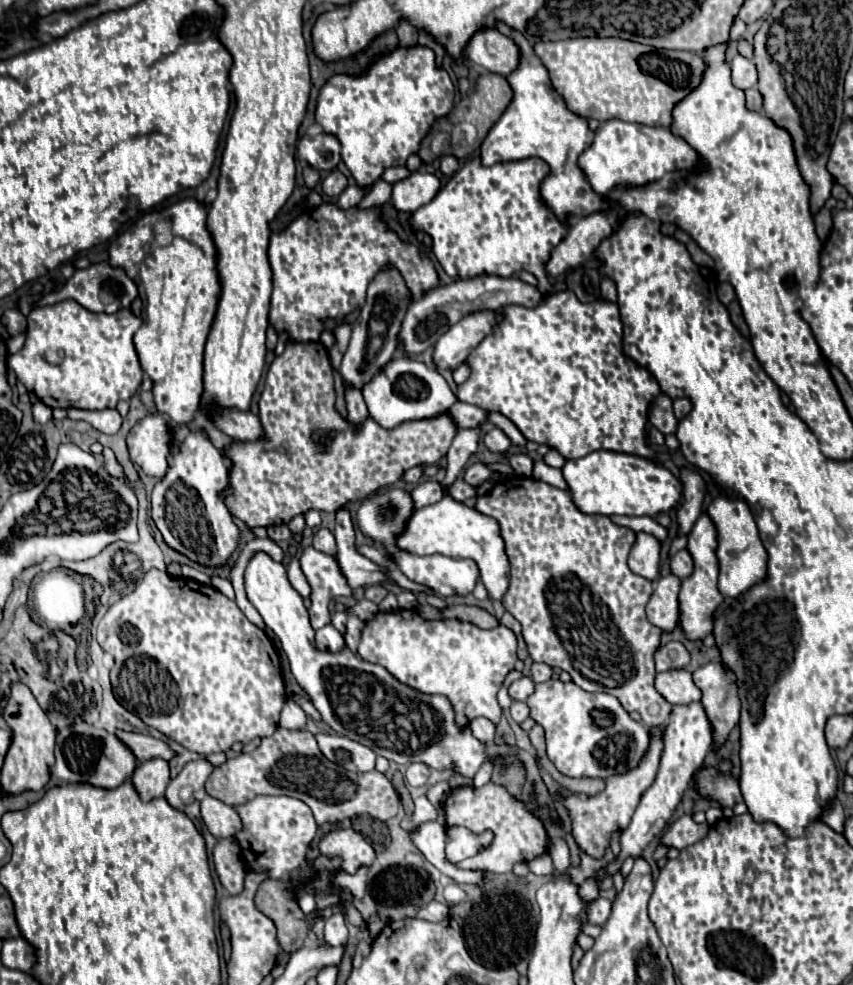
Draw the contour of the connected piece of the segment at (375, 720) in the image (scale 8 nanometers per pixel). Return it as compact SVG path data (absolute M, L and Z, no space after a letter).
M255 552L245 570L245 592L267 628L281 640L295 680L311 696L323 722L337 734L369 746L375 754L397 764L423 762L431 768L455 766L457 772L469 778L473 778L479 766L489 760L485 756L485 744L471 734L469 726L463 730L455 726L447 698L419 694L395 680L383 666L359 660L347 648L339 654L315 650L315 632L309 624L307 608L303 606L299 592L291 586L287 568L281 562L275 562L265 552Z

